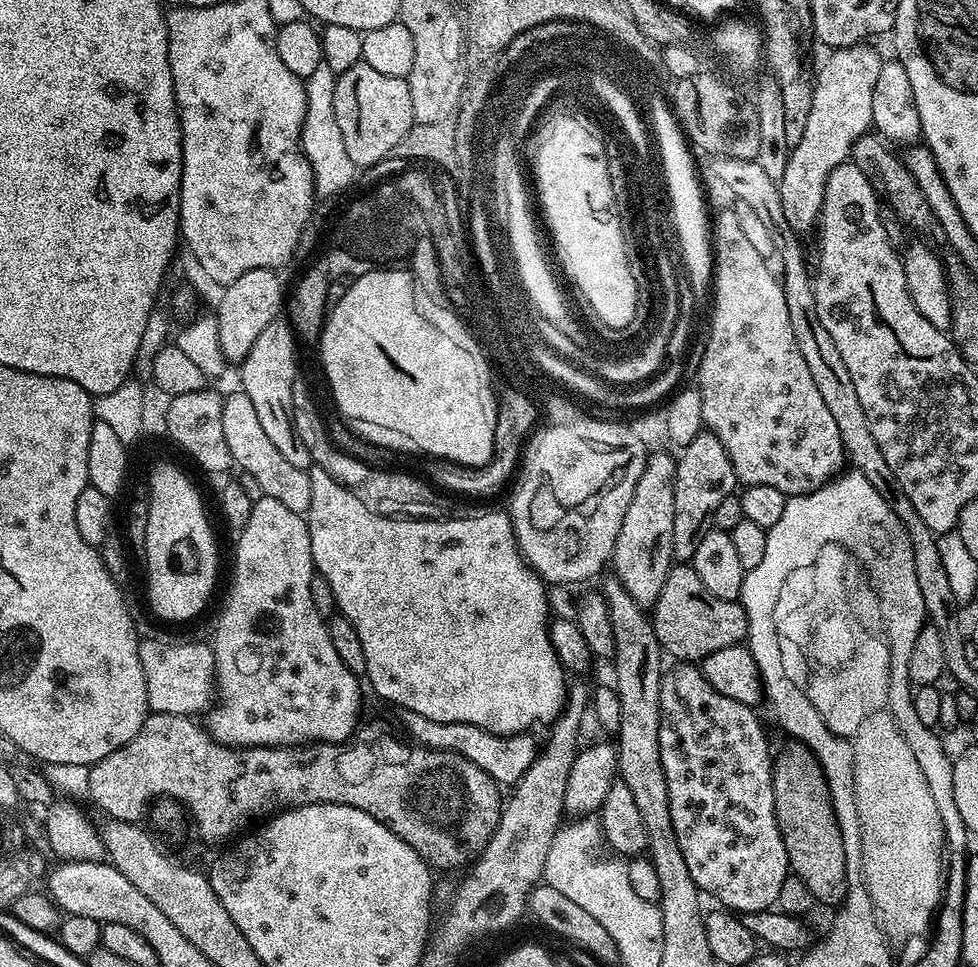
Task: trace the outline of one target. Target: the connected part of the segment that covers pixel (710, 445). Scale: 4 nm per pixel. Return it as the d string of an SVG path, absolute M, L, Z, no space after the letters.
M701 430L692 442L682 448L676 462L672 555L677 561L691 561L696 543L700 541L718 502L733 495L737 488L738 481L730 454L726 454L726 446L722 446L722 442L712 432Z

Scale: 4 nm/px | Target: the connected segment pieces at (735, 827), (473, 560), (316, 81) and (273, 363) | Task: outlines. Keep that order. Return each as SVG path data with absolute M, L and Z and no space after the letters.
M680 662L677 668L669 667L662 678L660 687L660 729L658 730L658 746L662 754L662 770L666 774L666 790L670 798L670 822L674 826L674 834L678 838L678 846L682 850L682 858L686 858L686 870L690 870L690 878L694 878L701 893L713 896L717 905L736 914L747 912L767 912L775 905L778 890L782 882L790 874L786 846L782 842L782 834L778 830L778 818L774 810L774 786L772 785L772 766L774 754L768 750L768 740L756 717L757 709L751 704L734 702L734 698L726 698L726 694L718 694L710 682L706 682L703 671L695 663Z
M313 467L308 472L310 478L310 506L306 513L308 521L308 533L310 534L310 550L312 551L312 562L315 571L322 577L326 578L326 582L330 582L330 590L334 590L334 598L339 615L345 616L350 622L350 626L354 626L354 630L358 630L358 639L362 641L362 650L366 654L366 680L372 683L372 688L384 700L389 700L392 704L397 704L397 709L405 712L413 712L414 714L422 714L422 718L434 718L434 722L466 722L474 726L482 726L482 730L490 730L499 736L519 736L532 730L536 723L551 725L552 721L559 716L564 709L564 702L568 698L568 684L566 677L566 669L560 664L559 656L555 653L554 646L551 645L551 639L548 636L548 627L550 623L550 611L548 606L548 591L545 581L541 580L538 573L524 561L524 556L520 552L520 547L516 541L516 535L512 529L512 518L507 511L504 512L484 512L481 516L460 516L457 520L395 520L392 516L383 516L384 512L367 508L350 492L344 489L328 474L326 471Z
M325 62L319 63L312 75L305 79L307 110L301 132L301 148L311 162L312 177L319 197L340 193L356 174L356 167L342 141L342 132L334 117L334 86L337 75Z
M277 318L270 322L270 326L266 326L266 330L258 334L254 346L250 346L250 352L239 365L239 387L250 394L250 402L254 402L254 411L258 413L258 419L261 420L270 442L274 442L274 446L293 466L308 470L313 467L313 462L306 446L297 439L292 418L291 387L298 377L296 348L298 349L298 341L287 319Z

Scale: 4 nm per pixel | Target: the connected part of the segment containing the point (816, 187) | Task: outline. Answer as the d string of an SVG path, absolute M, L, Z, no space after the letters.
M872 46L837 48L827 53L824 65L814 72L812 105L802 142L791 145L789 160L779 180L782 212L797 234L804 234L820 223L820 211L826 194L826 178L852 155L854 142L869 135L872 128L874 82L882 56Z

